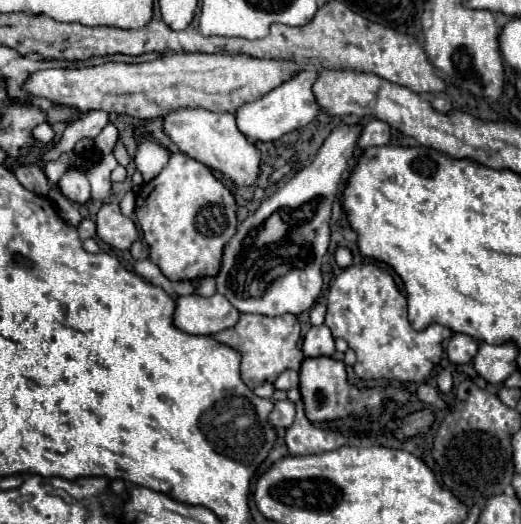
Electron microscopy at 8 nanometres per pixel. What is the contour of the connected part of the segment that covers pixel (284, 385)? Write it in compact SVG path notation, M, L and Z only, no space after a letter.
M285 370L277 380L275 380L275 390L291 390L291 388L297 388L297 384L299 384L299 376L297 376L297 372L295 370Z

